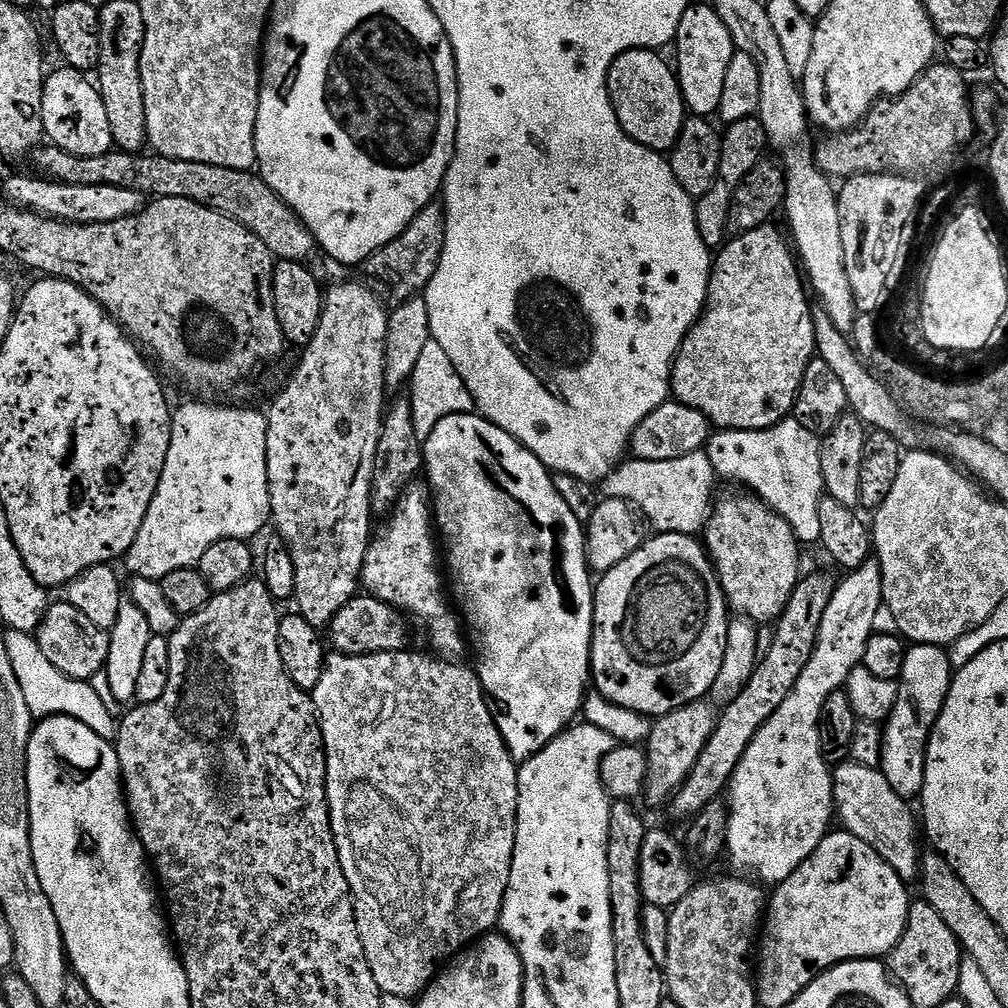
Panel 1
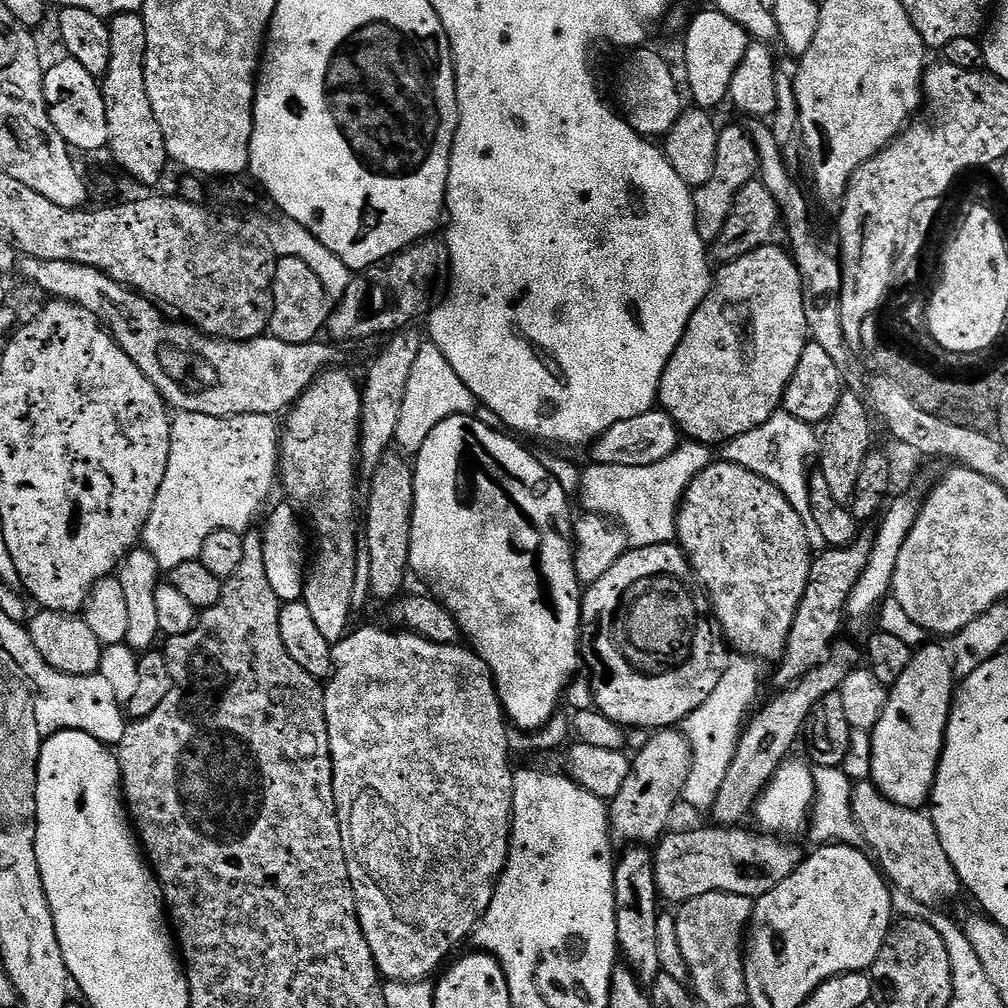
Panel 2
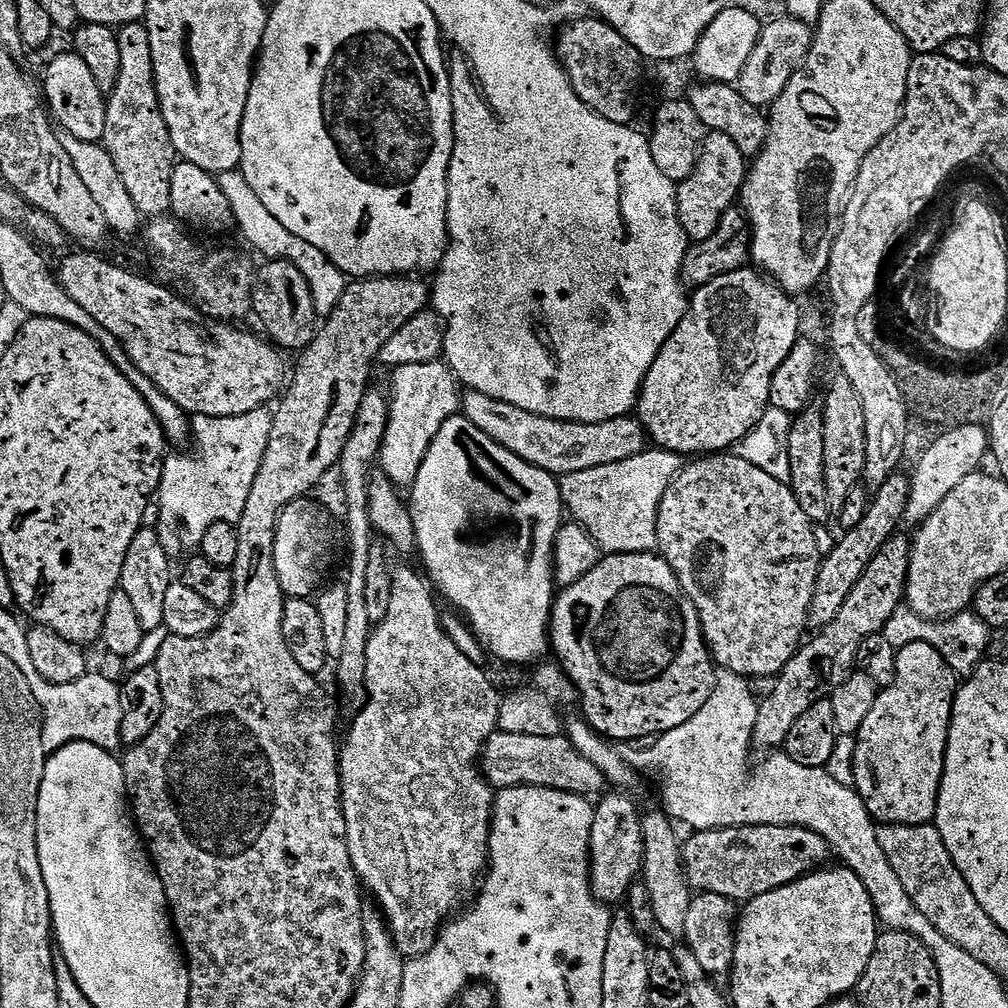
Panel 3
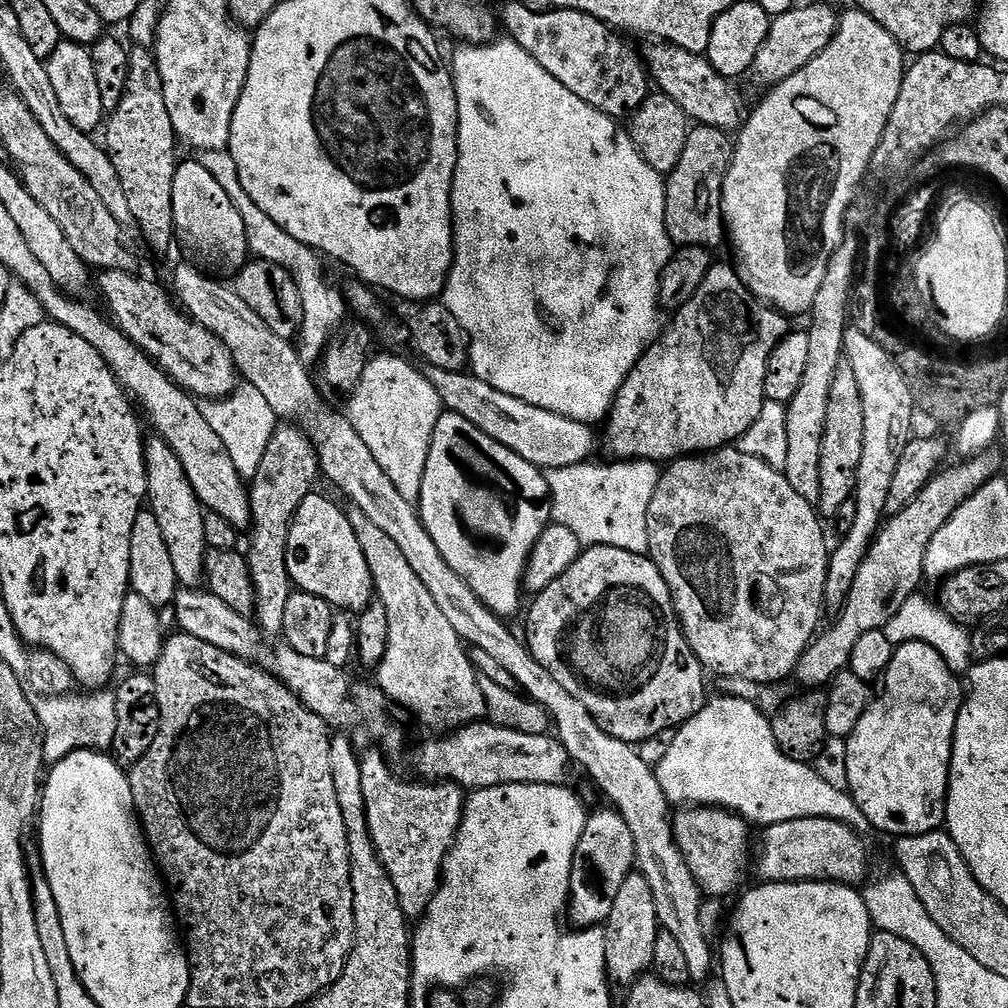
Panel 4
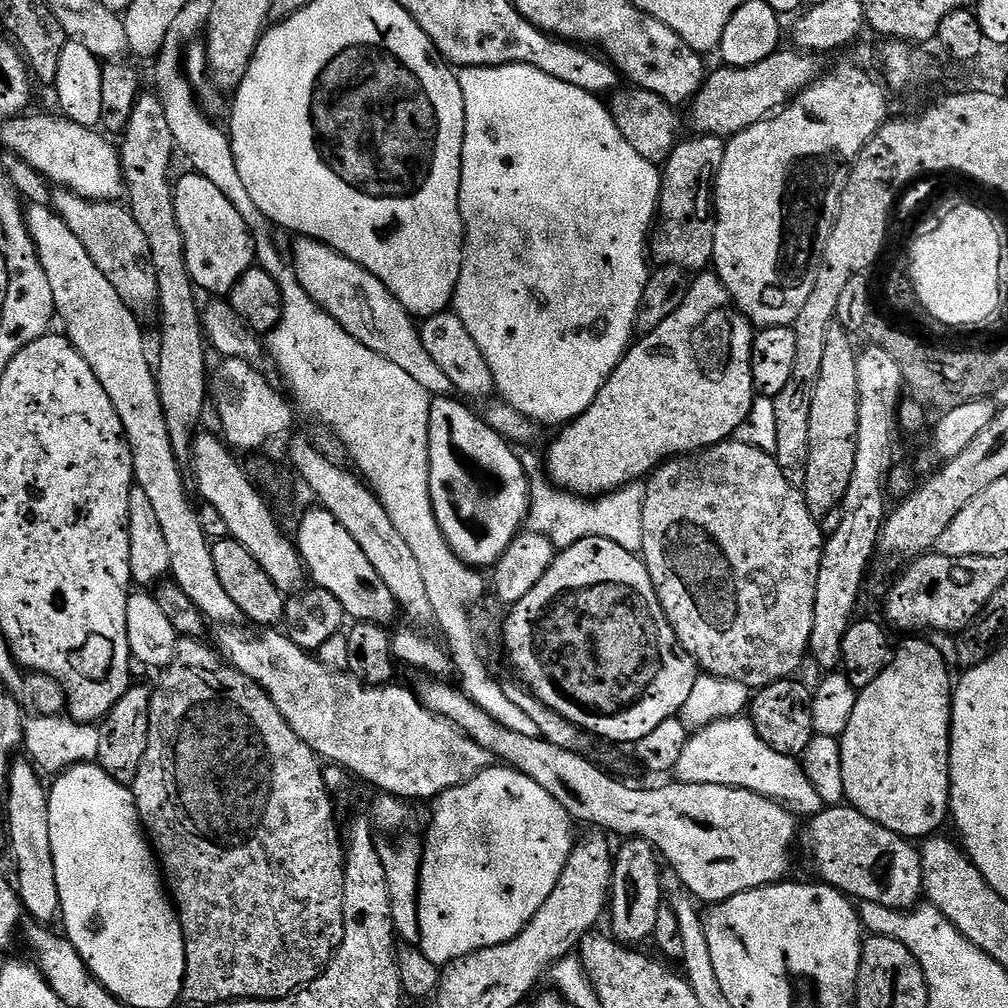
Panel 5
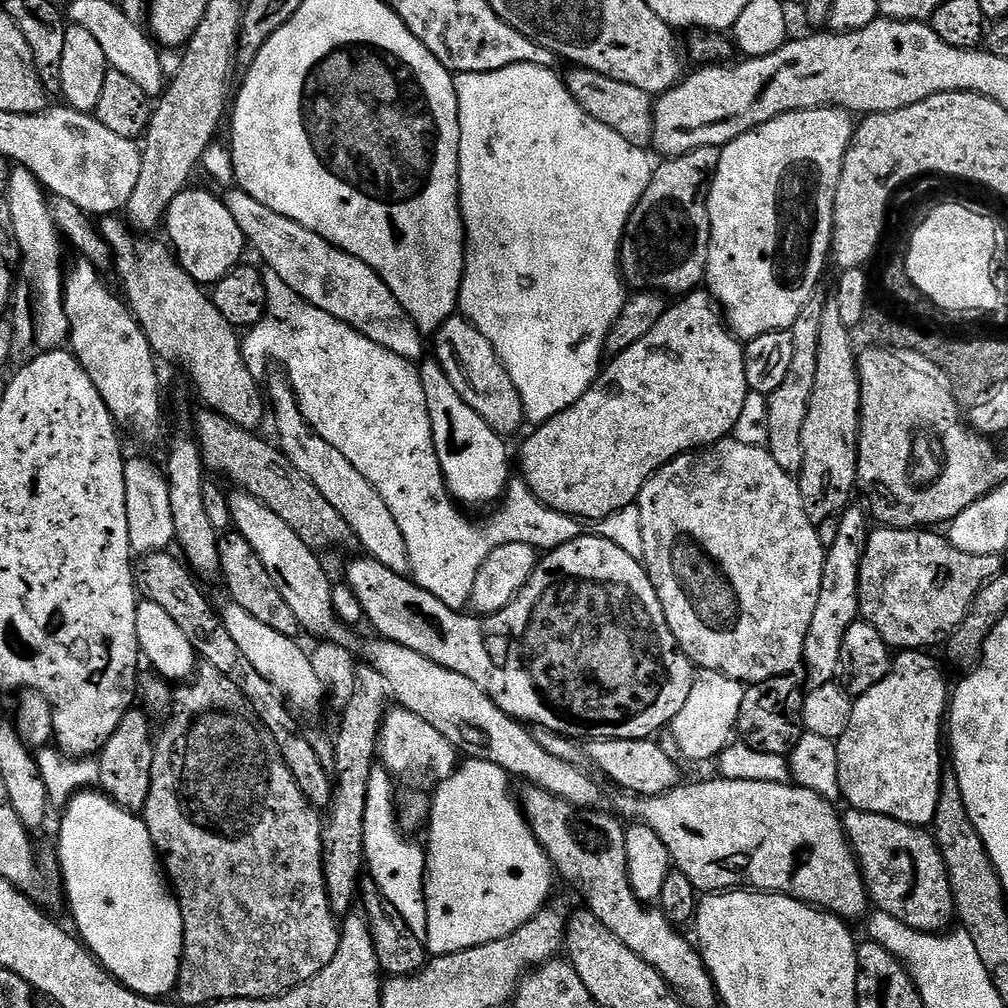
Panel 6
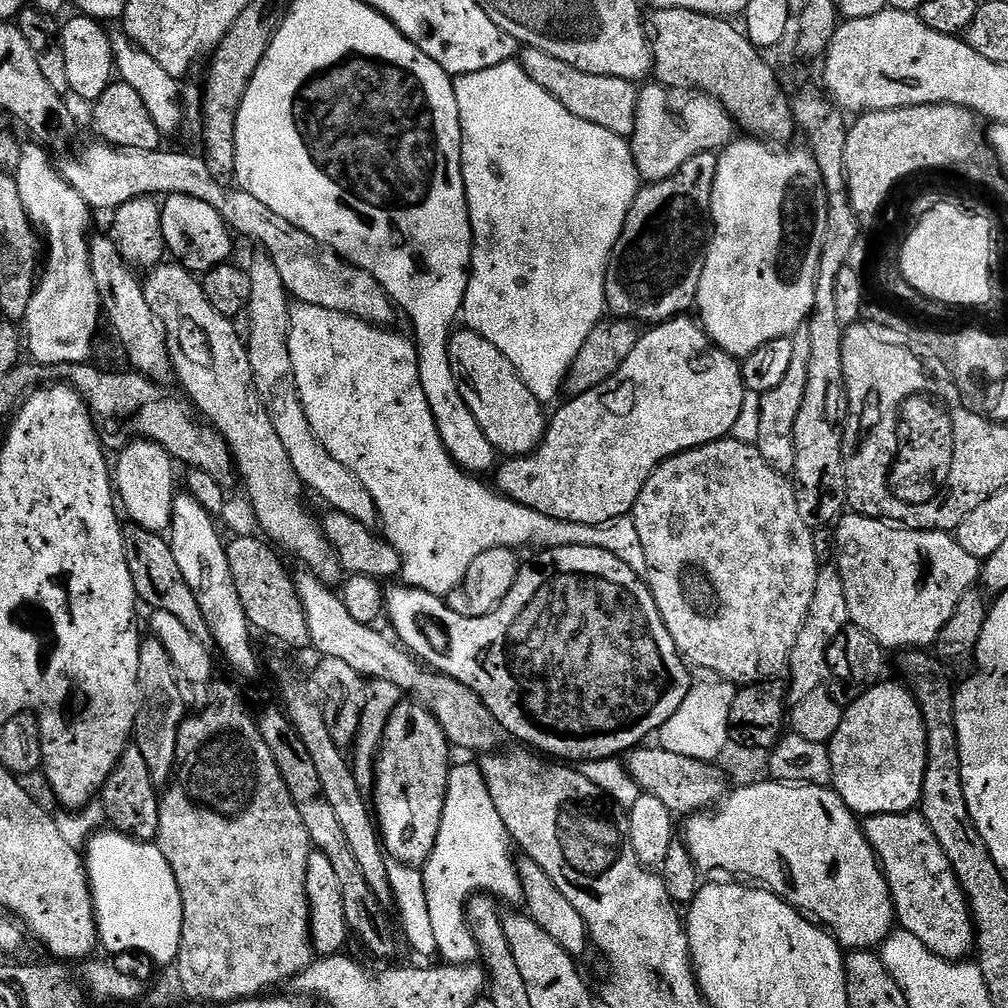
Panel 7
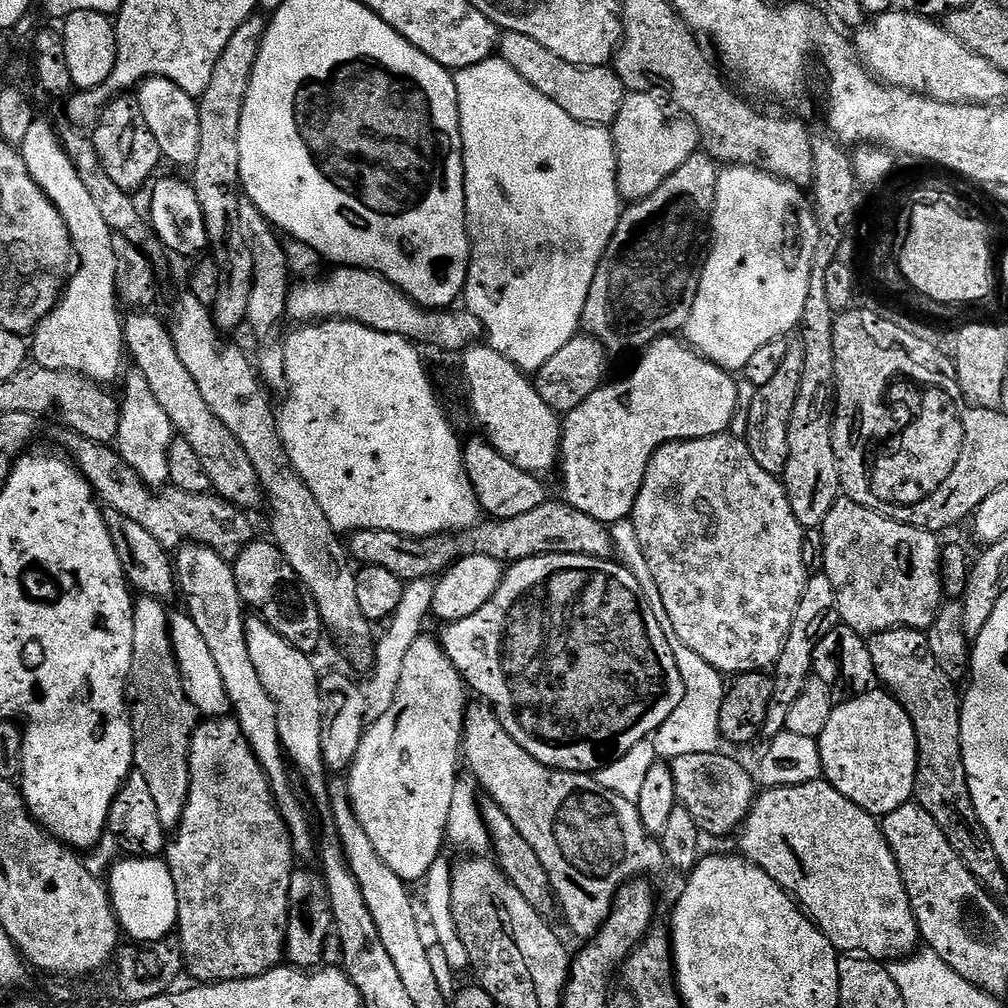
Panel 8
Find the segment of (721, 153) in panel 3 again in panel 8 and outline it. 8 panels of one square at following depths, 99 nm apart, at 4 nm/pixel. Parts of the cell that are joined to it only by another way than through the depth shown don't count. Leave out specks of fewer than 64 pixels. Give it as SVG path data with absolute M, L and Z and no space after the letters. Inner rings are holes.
M697 150L689 160L682 162L678 170L674 170L672 177L667 180L662 187L654 194L650 194L645 200L633 203L631 206L623 209L620 217L620 224L616 228L614 238L594 274L594 282L590 282L590 294L586 298L584 313L580 319L583 331L588 336L595 338L609 353L624 352L627 348L637 348L643 350L654 341L660 339L665 334L676 334L684 327L684 323L690 318L690 310L694 310L694 298L698 294L700 285L700 275L704 269L704 261L708 258L708 249L712 242L712 233L714 231L714 213L716 211L716 187L720 172L718 165L711 156L703 151Z

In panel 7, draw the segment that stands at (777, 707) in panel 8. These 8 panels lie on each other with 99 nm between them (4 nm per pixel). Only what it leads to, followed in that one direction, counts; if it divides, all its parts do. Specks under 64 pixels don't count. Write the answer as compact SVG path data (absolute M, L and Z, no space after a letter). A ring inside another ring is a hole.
M821 567L818 582L814 586L814 602L810 602L806 622L802 622L802 630L798 630L798 642L794 642L794 650L788 659L786 687L789 705L802 702L814 694L814 690L825 687L828 678L828 651L834 638L838 638L838 634L849 624L846 586L842 586L842 574L835 567Z

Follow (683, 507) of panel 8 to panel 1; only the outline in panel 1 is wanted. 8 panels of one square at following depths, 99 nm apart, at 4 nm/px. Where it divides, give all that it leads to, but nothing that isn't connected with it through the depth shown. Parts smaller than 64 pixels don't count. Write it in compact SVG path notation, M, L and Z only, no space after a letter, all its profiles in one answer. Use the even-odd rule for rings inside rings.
M748 490L732 491L736 492L728 492L721 500L719 497L719 499L713 503L711 513L707 517L702 533L702 543L708 550L708 558L712 561L712 566L716 570L716 577L720 579L720 585L724 591L724 597L728 600L729 609L731 609L737 617L747 618L757 625L763 626L767 620L769 620L769 622L779 620L780 615L786 610L786 602L790 602L790 594L794 594L796 585L799 584L802 579L802 571L800 572L800 549L802 549L802 544L800 540L797 539L794 530L791 528L790 522L776 513L765 500L760 499L759 496Z

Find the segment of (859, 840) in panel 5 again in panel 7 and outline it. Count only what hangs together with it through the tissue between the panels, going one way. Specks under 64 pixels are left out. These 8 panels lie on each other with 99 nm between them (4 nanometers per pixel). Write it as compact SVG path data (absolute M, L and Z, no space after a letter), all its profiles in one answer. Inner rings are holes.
M919 811L899 812L870 816L862 824L870 846L875 850L884 869L884 877L890 886L892 901L896 907L896 918L903 931L914 934L918 942L925 944L929 950L943 960L963 961L973 955L976 947L976 926L972 923L972 912L968 909L968 899L964 897L962 886L950 866L950 858L942 850L934 830L930 830Z

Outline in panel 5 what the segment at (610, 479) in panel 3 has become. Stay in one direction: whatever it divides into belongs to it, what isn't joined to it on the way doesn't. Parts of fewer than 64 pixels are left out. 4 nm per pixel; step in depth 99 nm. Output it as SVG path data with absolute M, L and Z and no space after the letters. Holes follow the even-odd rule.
M541 478L537 484L535 481L531 489L532 506L528 509L527 531L543 532L557 550L574 546L586 538L606 538L610 542L618 542L622 550L643 553L642 510L646 498L646 487L643 483L630 484L627 488L599 498L574 496L556 487L547 478Z

